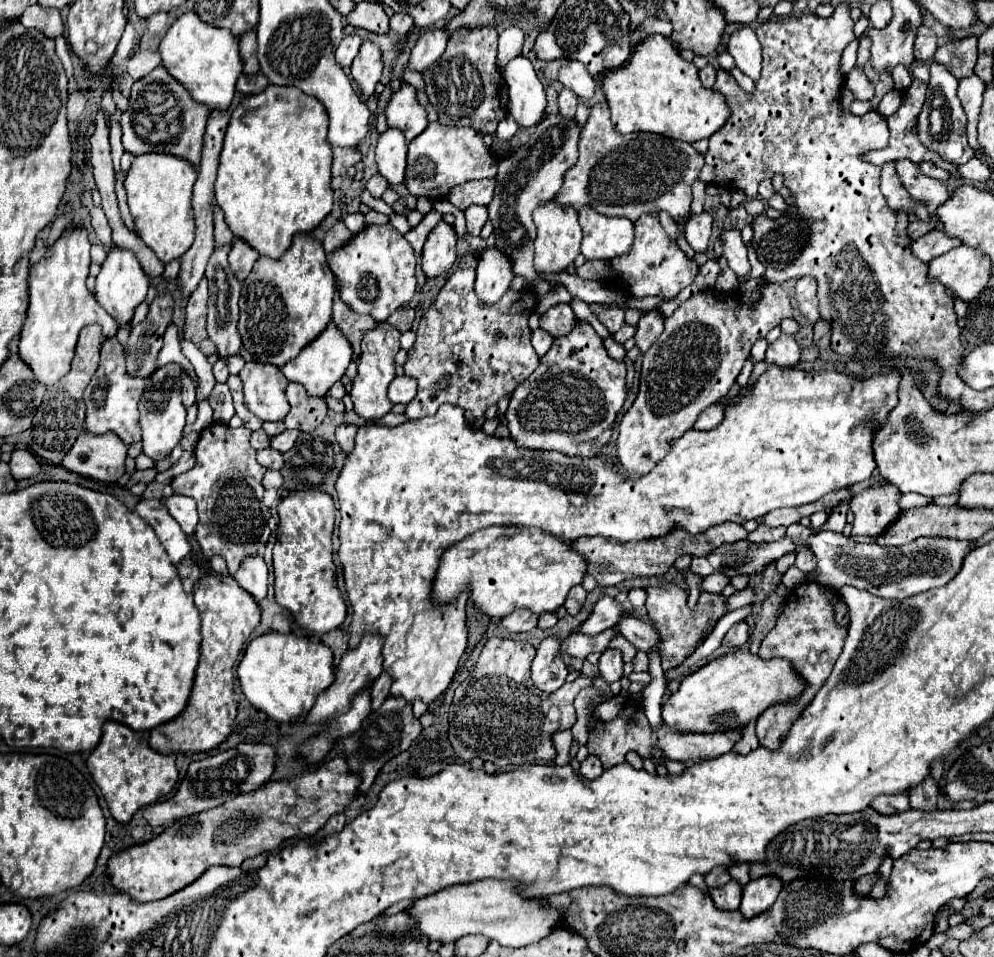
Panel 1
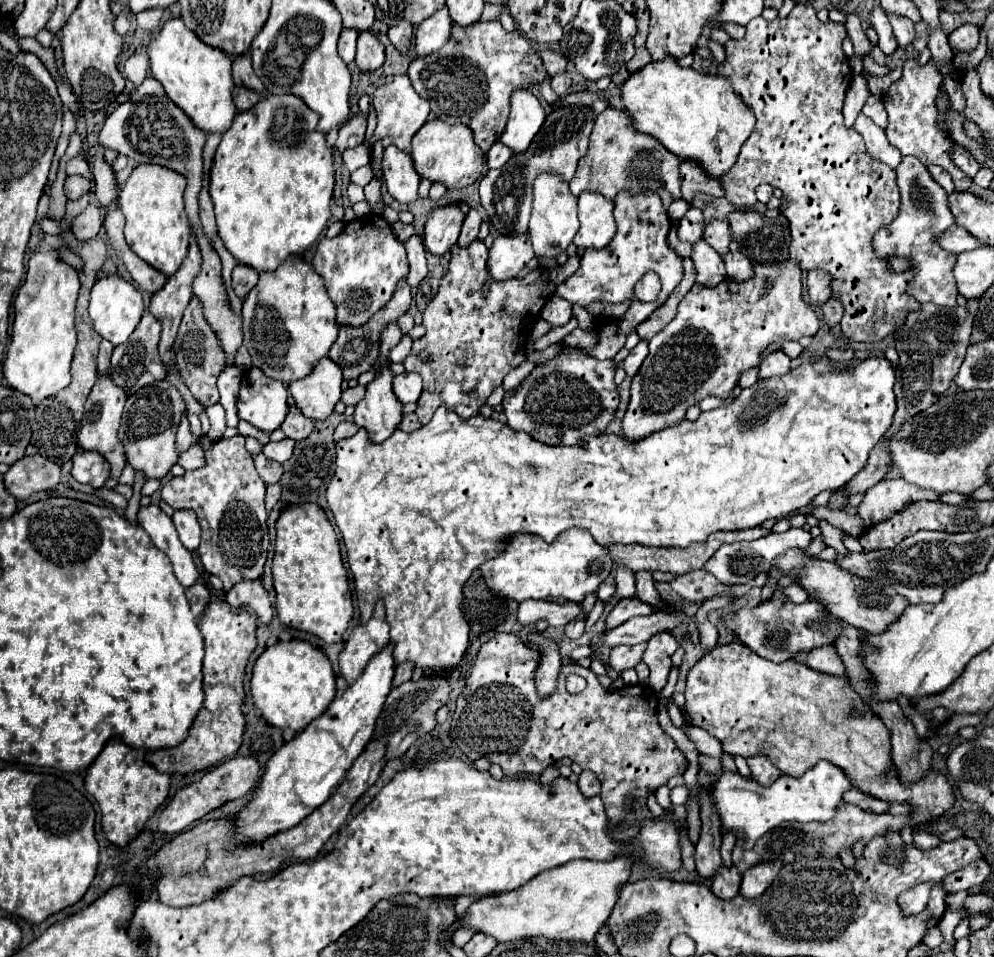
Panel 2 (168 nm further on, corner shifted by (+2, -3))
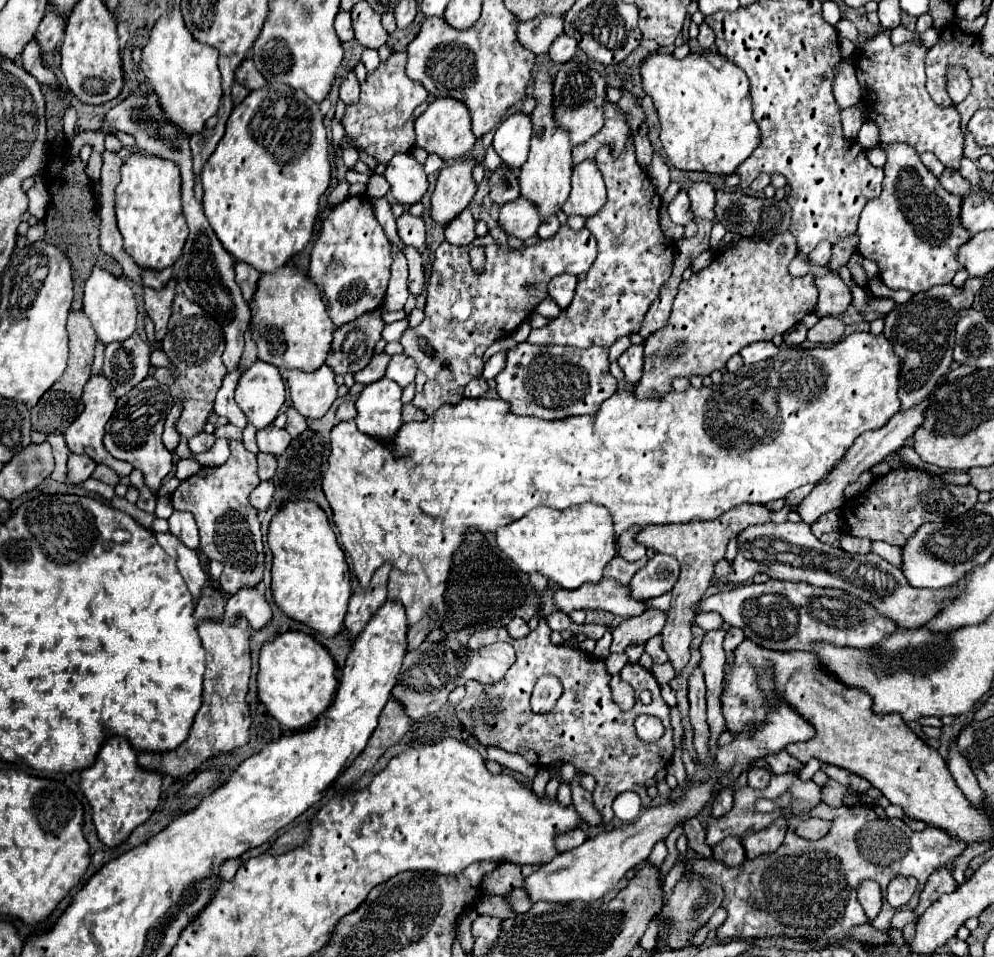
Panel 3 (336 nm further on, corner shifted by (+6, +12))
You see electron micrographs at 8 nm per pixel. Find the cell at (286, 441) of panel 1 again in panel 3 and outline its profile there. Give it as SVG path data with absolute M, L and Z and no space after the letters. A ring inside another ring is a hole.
M268 425L268 427L258 431L256 441L258 441L258 447L260 447L262 453L280 455L280 453L286 451L292 437L290 437L290 433L286 433L286 429L278 429L274 425Z

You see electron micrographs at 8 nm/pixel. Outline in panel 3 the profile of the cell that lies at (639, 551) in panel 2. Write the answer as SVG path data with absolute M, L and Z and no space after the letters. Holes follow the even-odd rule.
M807 484L794 491L787 496L787 503L782 511L770 511L766 505L738 505L738 509L730 509L724 515L720 515L714 521L690 521L690 523L682 523L682 525L648 525L642 527L636 533L636 541L644 547L652 547L658 553L666 553L666 555L674 555L680 561L680 576L674 588L672 595L672 607L666 619L666 625L662 629L662 641L664 641L664 649L676 669L676 673L680 673L684 669L684 665L690 659L690 641L692 641L692 633L690 633L690 621L696 615L696 603L702 599L704 591L710 587L710 579L712 579L712 569L714 563L720 561L726 553L726 545L728 539L734 537L734 533L744 531L750 525L758 525L758 523L784 523L790 508L799 504L814 488L813 484Z

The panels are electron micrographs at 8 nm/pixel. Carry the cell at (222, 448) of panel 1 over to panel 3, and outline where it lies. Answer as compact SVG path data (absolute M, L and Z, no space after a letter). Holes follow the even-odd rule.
M230 439L230 457L220 467L202 467L190 479L182 481L170 495L174 509L190 511L200 529L200 549L208 559L224 565L220 585L226 593L236 593L242 585L258 585L264 571L262 531L256 509L250 505L248 495L260 483L256 473L256 455L246 451L242 441Z

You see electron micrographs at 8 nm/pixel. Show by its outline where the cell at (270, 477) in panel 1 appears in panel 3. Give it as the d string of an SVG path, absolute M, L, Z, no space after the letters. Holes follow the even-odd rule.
M262 481L252 493L250 493L250 503L258 509L258 511L266 511L270 501L272 501L272 493L274 493L274 483L272 481Z

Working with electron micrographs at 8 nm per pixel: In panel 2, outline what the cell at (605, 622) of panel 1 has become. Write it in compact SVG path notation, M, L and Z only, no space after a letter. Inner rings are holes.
M624 598L624 600L618 600L616 606L612 608L608 620L606 620L606 630L616 628L618 624L624 624L632 616L648 616L652 612L656 612L654 610L654 604L646 604L640 598Z

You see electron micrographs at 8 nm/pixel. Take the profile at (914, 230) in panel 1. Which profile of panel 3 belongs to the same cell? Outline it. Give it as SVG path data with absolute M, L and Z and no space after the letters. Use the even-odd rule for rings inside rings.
M872 121L862 125L856 141L860 143L862 139L862 147L866 150L882 147L888 161L884 165L886 179L882 195L870 201L860 215L860 253L878 263L880 279L890 289L920 293L932 289L934 285L946 285L960 269L956 261L958 247L970 239L970 233L962 231L958 221L960 197L942 189L938 177L924 167L914 147L905 143L884 145L880 141L878 127L868 123Z

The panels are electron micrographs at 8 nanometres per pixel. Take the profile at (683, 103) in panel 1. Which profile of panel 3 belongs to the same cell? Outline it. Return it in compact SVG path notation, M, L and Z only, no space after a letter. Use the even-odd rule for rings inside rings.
M704 49L698 53L690 53L684 59L676 59L672 53L652 53L642 63L640 77L642 89L648 97L652 97L660 117L662 147L676 169L730 175L758 147L760 129L752 119L752 95L748 77L718 51Z

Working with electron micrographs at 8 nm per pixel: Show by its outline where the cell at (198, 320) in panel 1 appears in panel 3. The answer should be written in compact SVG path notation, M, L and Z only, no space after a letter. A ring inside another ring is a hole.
M178 291L174 297L174 305L172 305L172 317L170 317L168 333L162 341L162 351L170 357L170 361L180 371L180 383L174 383L166 369L156 369L154 377L158 377L158 381L166 381L166 385L170 385L170 391L174 397L176 395L182 397L184 411L178 419L176 429L182 437L190 439L204 429L204 423L208 421L208 415L212 413L214 397L220 389L222 377L228 373L226 365L220 359L222 351L224 351L222 329L214 321L214 317L210 317L200 305L186 299L184 293Z

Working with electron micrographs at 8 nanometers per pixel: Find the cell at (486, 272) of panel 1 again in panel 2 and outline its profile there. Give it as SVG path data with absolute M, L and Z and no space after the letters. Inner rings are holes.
M498 236L490 248L490 276L494 280L514 278L532 258L530 236Z

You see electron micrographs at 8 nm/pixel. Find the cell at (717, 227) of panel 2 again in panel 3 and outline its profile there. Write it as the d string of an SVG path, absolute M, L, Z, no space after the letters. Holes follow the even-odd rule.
M694 183L688 189L690 203L692 203L692 213L696 219L702 221L714 221L714 205L716 205L716 195L712 185L708 183Z

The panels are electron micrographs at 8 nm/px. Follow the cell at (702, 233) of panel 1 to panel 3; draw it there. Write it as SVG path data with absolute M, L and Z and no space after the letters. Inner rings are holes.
M680 191L674 201L668 205L668 213L670 219L678 225L688 225L694 217L692 217L692 209L690 209L690 197L686 191Z

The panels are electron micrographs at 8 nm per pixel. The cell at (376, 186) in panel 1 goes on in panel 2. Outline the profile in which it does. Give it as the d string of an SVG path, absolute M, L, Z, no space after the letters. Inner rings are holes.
M362 166L362 168L358 168L356 172L352 172L352 174L350 174L350 182L358 184L358 186L366 186L372 178L374 178L374 176L372 176L370 166Z

